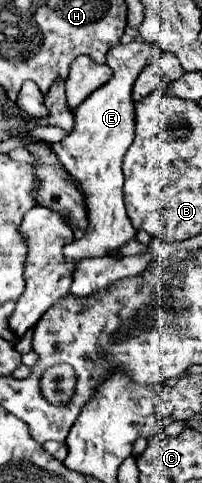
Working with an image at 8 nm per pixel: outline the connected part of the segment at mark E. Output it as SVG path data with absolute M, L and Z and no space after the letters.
M119 44L107 56L107 66L113 70L113 76L107 84L97 88L77 110L75 126L71 134L53 144L53 152L63 162L63 166L73 176L85 196L87 208L87 230L81 240L63 248L65 260L83 260L111 256L121 258L119 248L135 238L137 230L131 226L123 204L123 172L121 160L127 148L133 142L133 122L135 122L135 104L131 100L131 88L137 80L141 68L147 66L149 58L157 56L157 48L151 44Z

